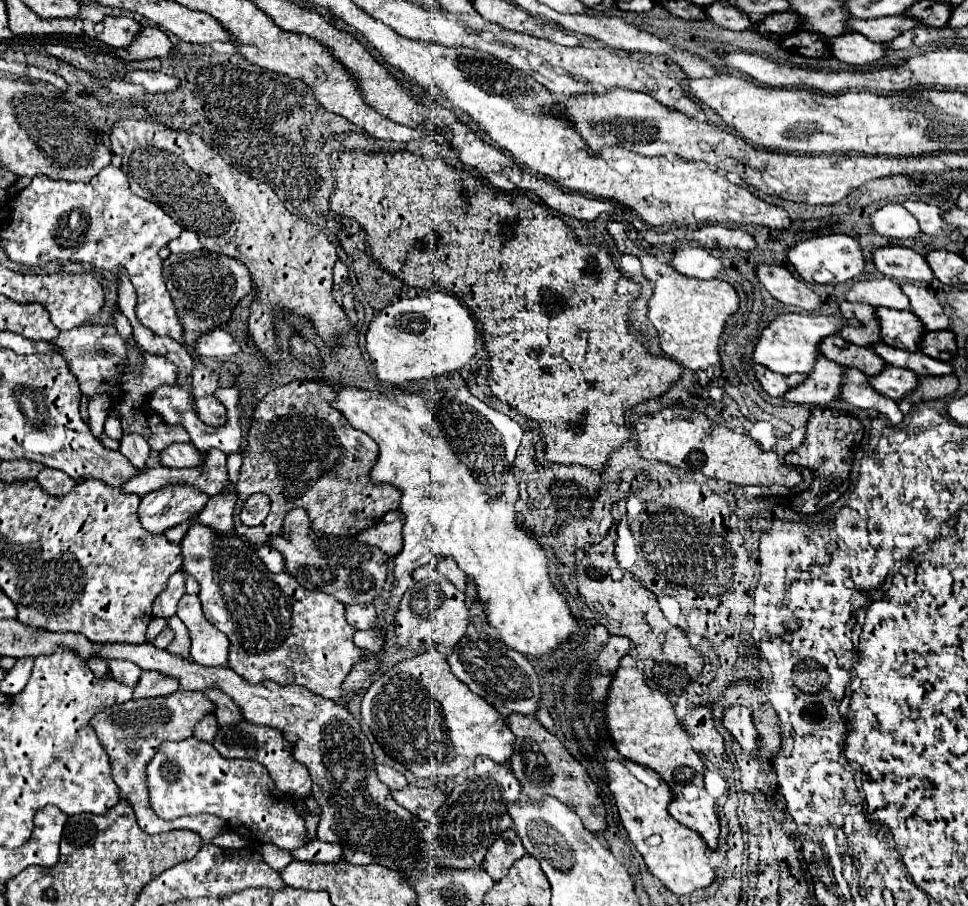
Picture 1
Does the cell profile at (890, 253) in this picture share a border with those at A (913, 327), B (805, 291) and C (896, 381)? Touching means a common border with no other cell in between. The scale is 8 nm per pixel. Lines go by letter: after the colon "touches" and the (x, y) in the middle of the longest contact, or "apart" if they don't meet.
A: apart
B: apart
C: apart

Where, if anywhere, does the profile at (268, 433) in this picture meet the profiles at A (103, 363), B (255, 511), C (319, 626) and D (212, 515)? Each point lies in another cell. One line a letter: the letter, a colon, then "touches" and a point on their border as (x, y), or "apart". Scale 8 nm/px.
A: apart
B: touches (242, 505)
C: touches (245, 540)
D: touches (233, 508)

